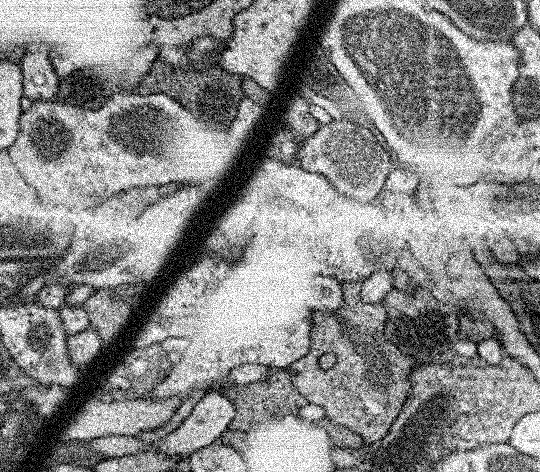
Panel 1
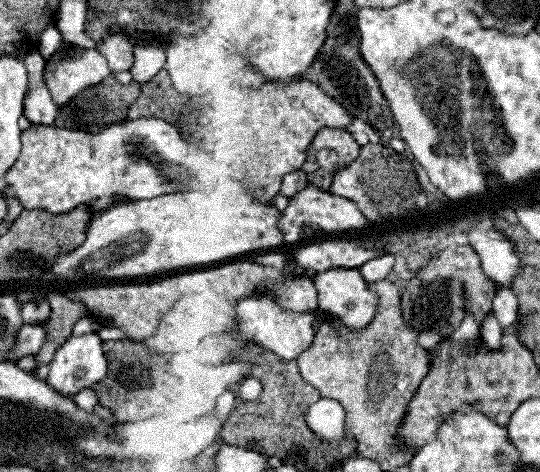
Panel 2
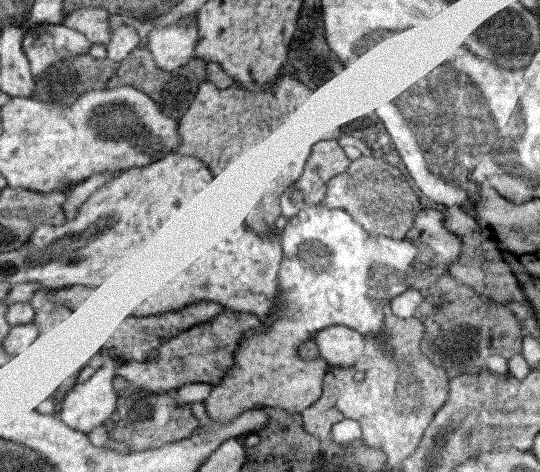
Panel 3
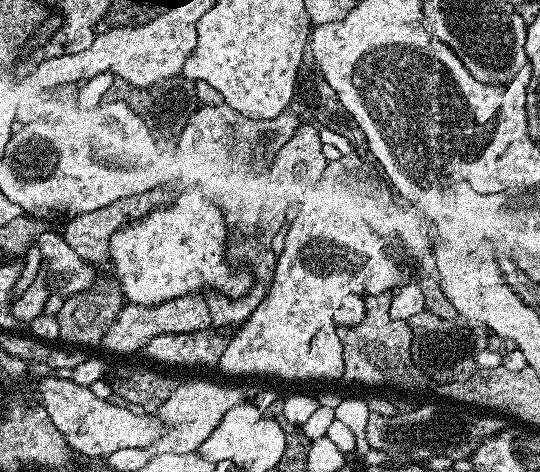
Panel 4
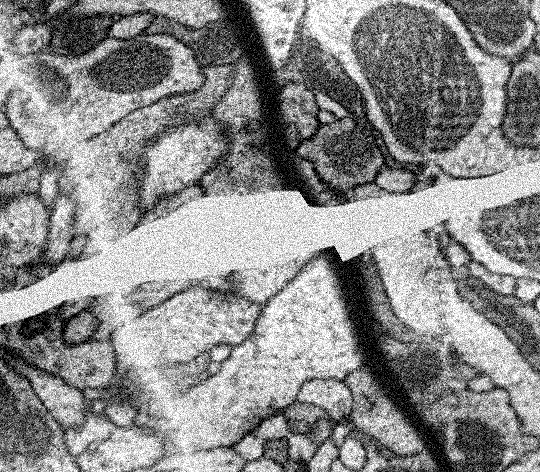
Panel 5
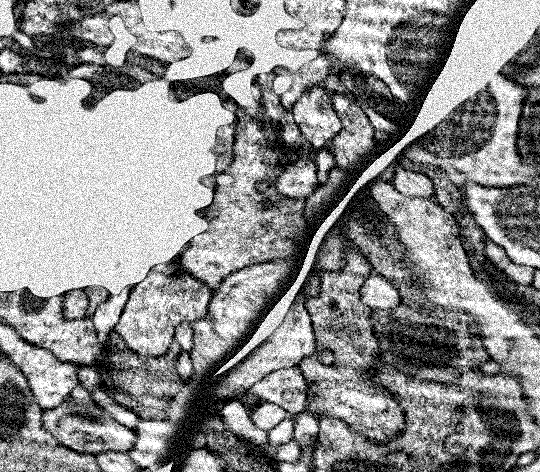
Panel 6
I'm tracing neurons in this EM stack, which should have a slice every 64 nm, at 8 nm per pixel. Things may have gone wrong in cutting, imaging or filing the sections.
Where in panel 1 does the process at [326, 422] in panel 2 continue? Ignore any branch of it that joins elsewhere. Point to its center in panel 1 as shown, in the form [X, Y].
[312, 412]

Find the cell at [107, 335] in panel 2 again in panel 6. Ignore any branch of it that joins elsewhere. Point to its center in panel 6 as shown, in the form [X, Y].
[164, 294]

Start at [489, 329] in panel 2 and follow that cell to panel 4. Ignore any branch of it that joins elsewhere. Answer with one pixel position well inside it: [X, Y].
[514, 361]

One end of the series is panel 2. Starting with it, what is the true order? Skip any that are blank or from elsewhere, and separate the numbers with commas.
2, 3, 1, 4, 5, 6

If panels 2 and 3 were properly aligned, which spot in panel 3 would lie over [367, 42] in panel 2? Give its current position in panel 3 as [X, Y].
[333, 27]

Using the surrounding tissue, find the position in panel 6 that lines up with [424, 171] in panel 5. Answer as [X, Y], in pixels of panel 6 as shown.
[443, 178]

